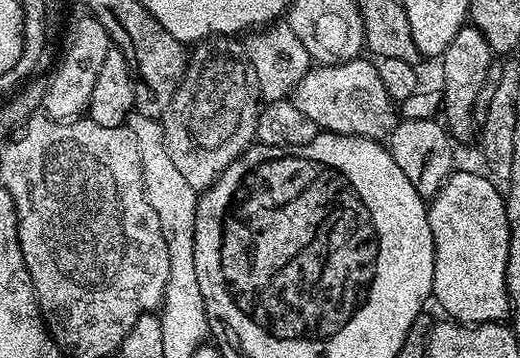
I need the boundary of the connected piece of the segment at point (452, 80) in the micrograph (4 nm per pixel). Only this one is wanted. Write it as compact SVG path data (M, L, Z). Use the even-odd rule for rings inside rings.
M468 23L461 31L457 31L453 43L444 51L441 58L443 64L443 117L445 128L456 142L467 141L476 136L477 120L474 117L474 104L477 93L482 89L485 75L493 63L493 52L486 42L485 35L474 25Z

